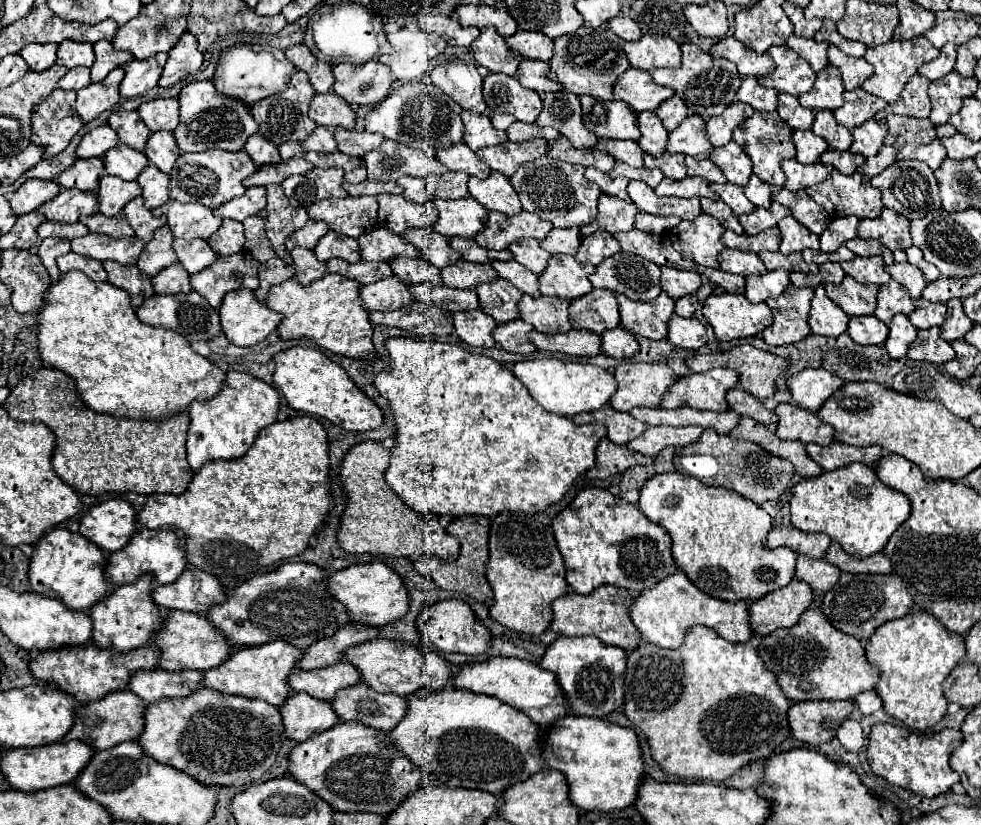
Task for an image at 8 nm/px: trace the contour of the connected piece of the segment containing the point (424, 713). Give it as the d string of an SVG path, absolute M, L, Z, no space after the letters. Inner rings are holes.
M418 689L408 697L404 719L386 733L404 757L432 779L450 785L500 795L510 785L528 779L544 767L540 757L540 727L514 707L490 695L460 689Z

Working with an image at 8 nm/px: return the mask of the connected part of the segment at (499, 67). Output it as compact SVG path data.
M484 27L480 31L476 41L472 43L472 53L478 65L488 67L492 73L506 73L512 77L516 75L522 61L522 55L510 51L510 47L506 47L506 41L494 31L494 27Z

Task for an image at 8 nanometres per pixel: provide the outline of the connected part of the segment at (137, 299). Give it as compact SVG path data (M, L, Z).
M106 261L104 269L108 271L108 281L116 287L122 287L130 293L134 309L138 309L146 299L154 295L152 277L138 271L136 265L120 265L116 261Z

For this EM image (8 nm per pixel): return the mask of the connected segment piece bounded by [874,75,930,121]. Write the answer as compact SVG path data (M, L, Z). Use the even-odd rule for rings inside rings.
M914 75L914 79L910 79L910 83L906 85L906 89L902 91L902 97L888 105L886 109L878 111L874 115L876 121L886 119L890 113L898 113L898 115L908 115L908 117L928 117L930 115L930 99L928 99L928 87L930 81L926 81L922 75Z

